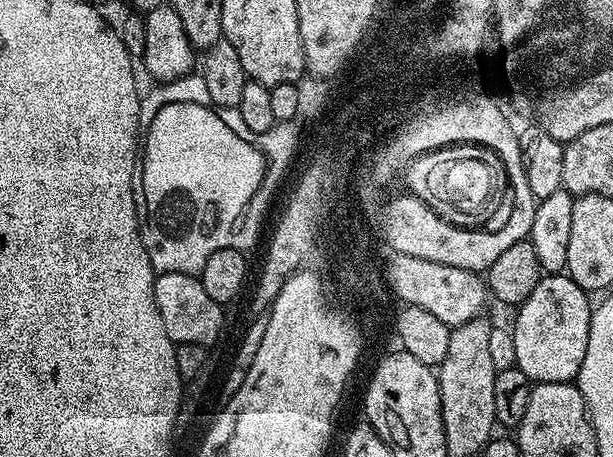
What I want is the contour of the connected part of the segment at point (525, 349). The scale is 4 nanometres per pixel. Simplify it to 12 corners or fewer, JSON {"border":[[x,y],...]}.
{"border":[[566,274],[518,305],[517,367],[536,385],[574,381],[593,307]]}

